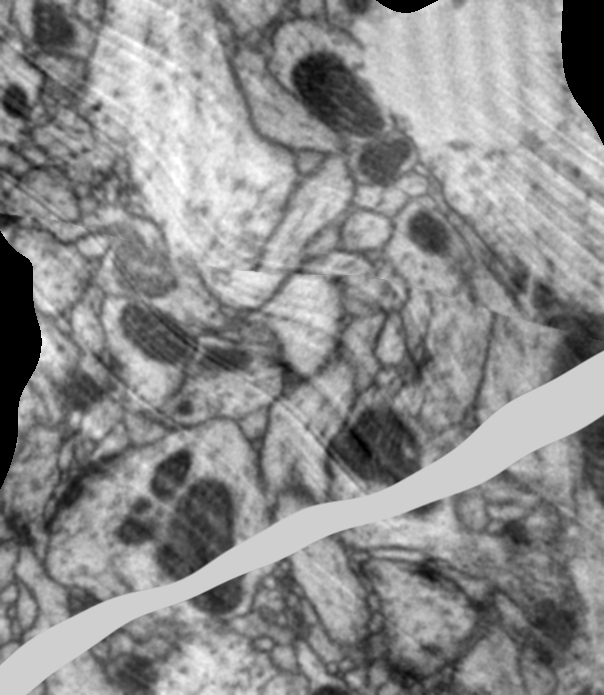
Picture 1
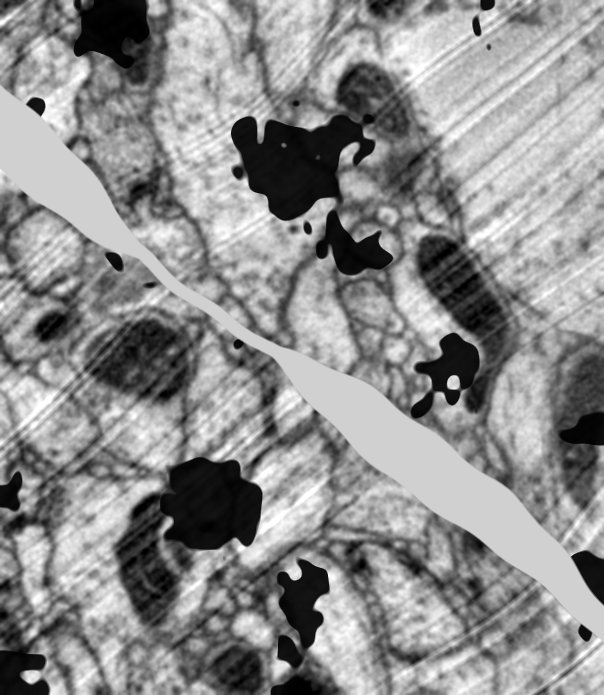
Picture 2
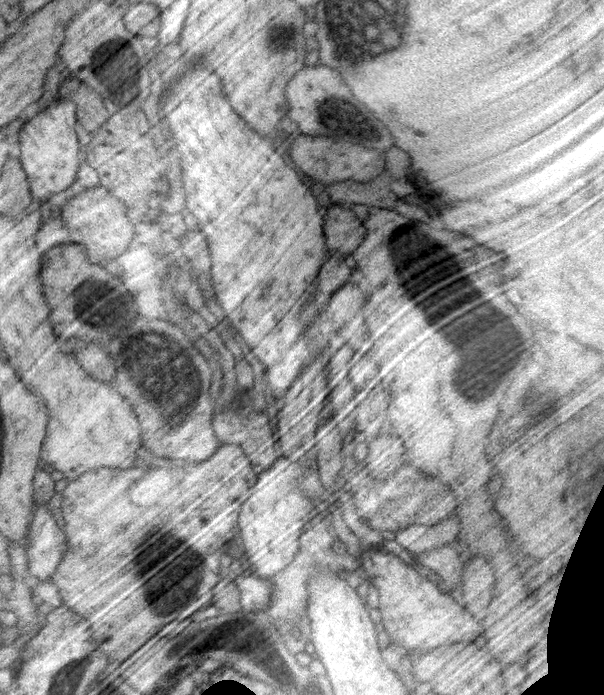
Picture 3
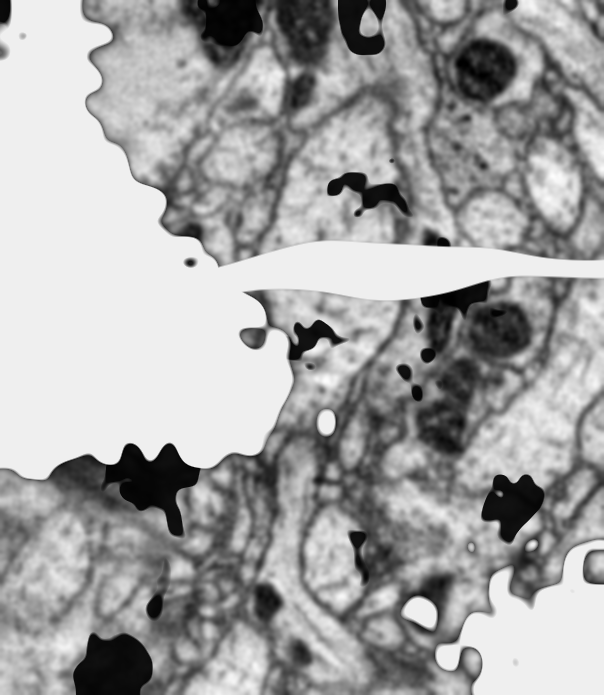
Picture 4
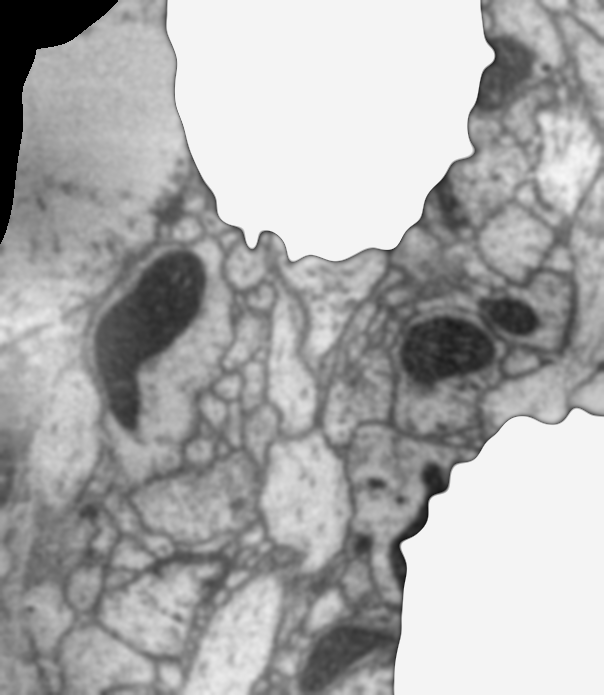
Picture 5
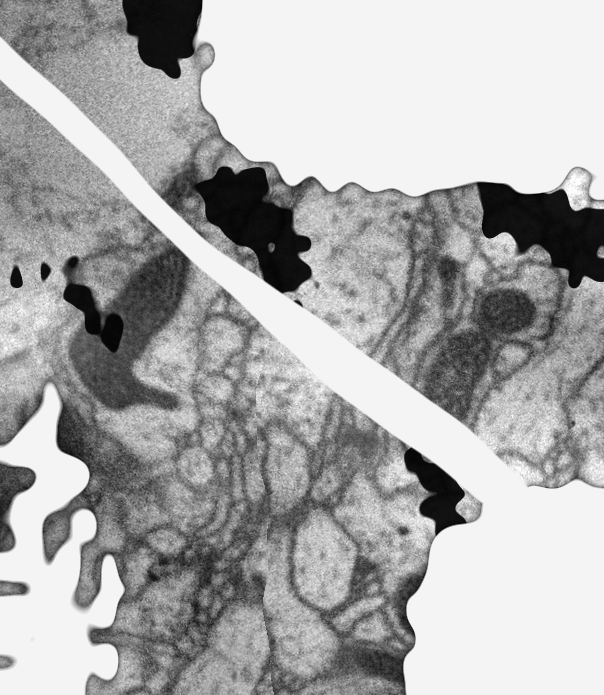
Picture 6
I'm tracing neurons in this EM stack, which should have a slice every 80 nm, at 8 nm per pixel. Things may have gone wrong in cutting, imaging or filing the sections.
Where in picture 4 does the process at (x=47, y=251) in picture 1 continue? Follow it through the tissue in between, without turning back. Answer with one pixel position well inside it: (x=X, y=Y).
(x=510, y=327)

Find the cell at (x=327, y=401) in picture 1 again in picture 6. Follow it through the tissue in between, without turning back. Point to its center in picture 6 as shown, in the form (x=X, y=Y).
(x=324, y=558)

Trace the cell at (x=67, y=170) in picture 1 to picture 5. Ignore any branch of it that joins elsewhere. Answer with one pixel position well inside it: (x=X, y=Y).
(x=485, y=164)

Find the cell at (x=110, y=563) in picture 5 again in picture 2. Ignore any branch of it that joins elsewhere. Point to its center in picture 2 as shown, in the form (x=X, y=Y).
(x=440, y=565)

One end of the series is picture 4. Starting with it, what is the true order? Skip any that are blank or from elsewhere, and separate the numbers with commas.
4, 6, 3, 5, 2, 1

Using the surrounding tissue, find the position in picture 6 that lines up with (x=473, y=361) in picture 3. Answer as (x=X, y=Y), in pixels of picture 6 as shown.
(x=114, y=375)

